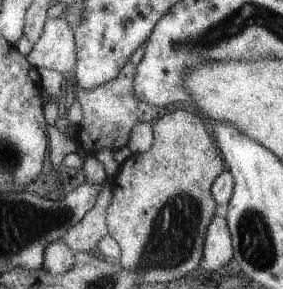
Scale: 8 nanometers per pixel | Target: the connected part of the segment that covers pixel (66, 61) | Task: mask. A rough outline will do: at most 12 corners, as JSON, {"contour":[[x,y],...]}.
{"contour":[[46,19],[25,56],[36,69],[68,79],[75,66],[72,30]]}

